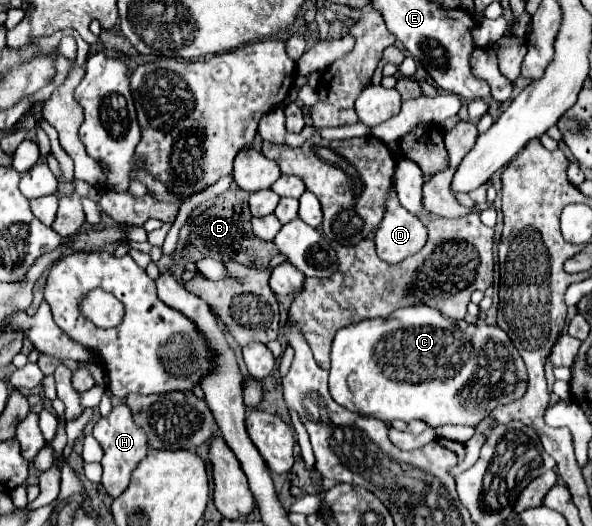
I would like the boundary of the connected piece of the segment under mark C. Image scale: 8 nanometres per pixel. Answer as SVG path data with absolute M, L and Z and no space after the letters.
M428 306L402 308L388 318L364 320L338 330L330 360L328 388L332 398L352 412L374 416L386 424L394 420L422 420L432 428L444 424L478 426L496 406L522 398L528 386L526 364L504 330L482 324L470 336L466 320L448 318Z

